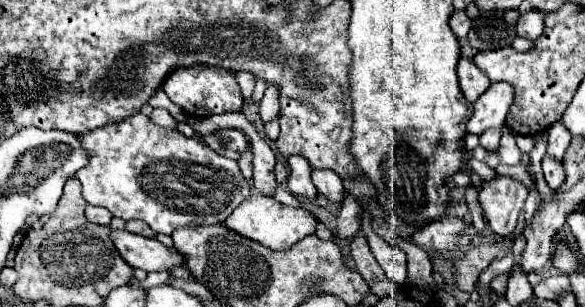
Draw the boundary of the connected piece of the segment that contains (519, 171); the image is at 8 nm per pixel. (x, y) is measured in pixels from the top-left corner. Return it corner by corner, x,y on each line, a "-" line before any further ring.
522,156
522,162
524,162
524,164
518,164
518,166
504,166
504,164
502,164
502,168
498,168
496,172
498,172
498,174
506,174
506,176
518,180
518,182
522,182
528,190
532,190
532,180
530,180
530,174
528,174
528,170
526,170
528,156

